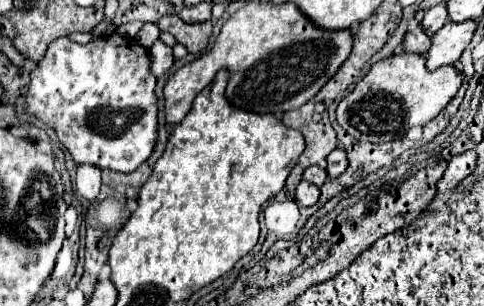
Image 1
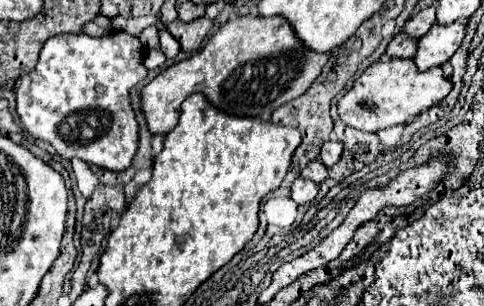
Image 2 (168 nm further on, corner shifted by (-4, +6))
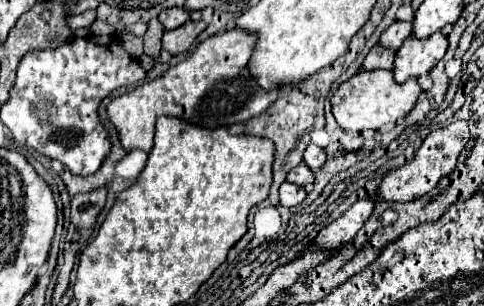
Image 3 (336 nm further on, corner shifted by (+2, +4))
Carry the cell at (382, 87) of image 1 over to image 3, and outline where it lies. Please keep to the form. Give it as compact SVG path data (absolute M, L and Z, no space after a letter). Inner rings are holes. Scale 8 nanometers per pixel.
M363 70L339 86L339 90L331 98L331 106L335 112L335 120L343 130L347 132L377 130L385 124L395 124L397 120L405 118L413 110L421 92L423 88L419 86L417 78L409 78L407 82L399 84L395 82L393 70L371 70L371 72Z

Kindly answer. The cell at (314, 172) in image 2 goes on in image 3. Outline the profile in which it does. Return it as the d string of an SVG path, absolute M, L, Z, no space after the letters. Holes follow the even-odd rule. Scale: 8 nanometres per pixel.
M303 162L287 174L287 182L299 184L299 186L309 186L309 184L313 184L313 180L315 180L313 172L311 172L311 170L309 170L309 166L307 166L307 164L303 164Z

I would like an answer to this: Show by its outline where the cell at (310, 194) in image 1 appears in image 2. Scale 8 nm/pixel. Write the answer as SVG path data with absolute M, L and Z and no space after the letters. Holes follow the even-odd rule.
M297 178L291 186L291 198L297 202L297 204L307 204L311 200L315 200L319 192L319 186L315 182L309 182L305 178Z

